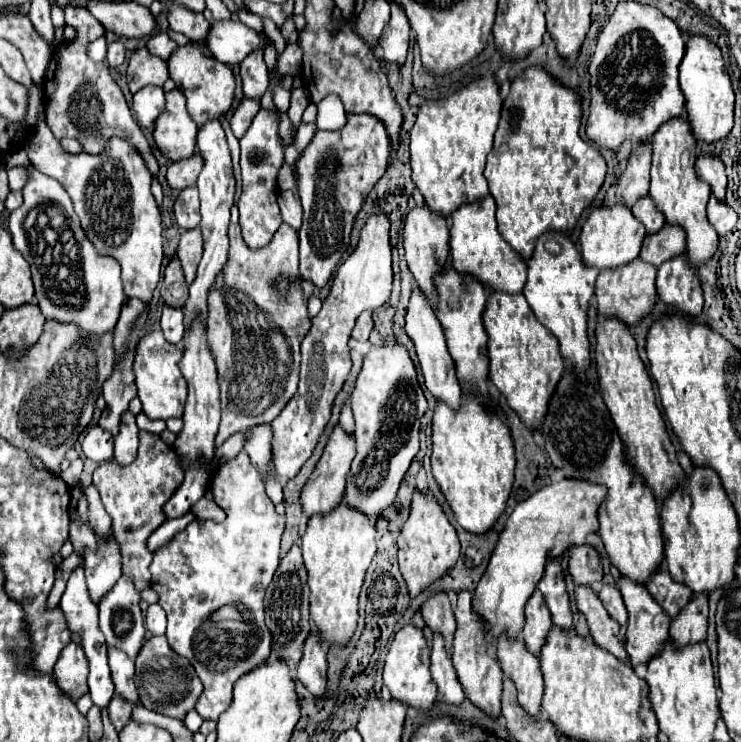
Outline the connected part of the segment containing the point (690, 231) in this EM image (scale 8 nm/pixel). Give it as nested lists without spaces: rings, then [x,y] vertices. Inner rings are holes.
[[[671,118],[667,120],[651,138],[653,148],[653,164],[651,164],[651,190],[655,204],[665,214],[665,220],[671,224],[679,224],[687,232],[687,260],[693,268],[699,268],[707,262],[719,244],[719,236],[715,228],[709,224],[705,206],[711,196],[707,182],[699,180],[695,174],[695,158],[697,158],[697,138],[691,132],[687,118]]]

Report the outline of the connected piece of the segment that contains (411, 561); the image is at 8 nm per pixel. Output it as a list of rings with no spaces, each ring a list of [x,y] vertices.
[[[419,490],[413,492],[411,506],[409,506],[409,518],[405,520],[401,528],[397,546],[399,546],[399,568],[407,582],[411,596],[417,596],[431,582],[435,582],[445,572],[449,572],[459,558],[459,538],[447,514],[443,512],[437,500],[423,496]]]

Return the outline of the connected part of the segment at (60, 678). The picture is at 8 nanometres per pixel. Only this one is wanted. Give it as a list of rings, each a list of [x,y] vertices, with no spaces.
[[[75,642],[67,644],[55,664],[55,678],[59,686],[73,698],[79,700],[87,692],[89,662],[83,648]]]

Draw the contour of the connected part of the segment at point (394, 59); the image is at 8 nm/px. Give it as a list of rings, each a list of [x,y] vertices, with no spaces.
[[[391,2],[391,18],[383,28],[379,38],[379,46],[383,50],[383,60],[387,64],[397,64],[399,68],[405,64],[407,48],[409,48],[409,22],[401,6]]]

